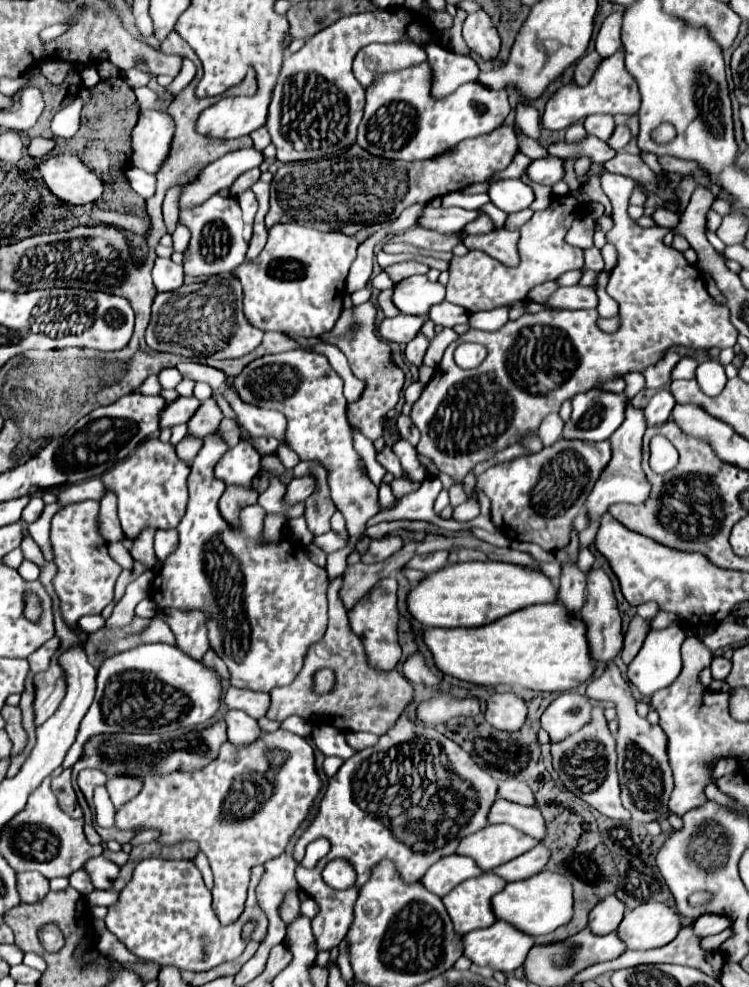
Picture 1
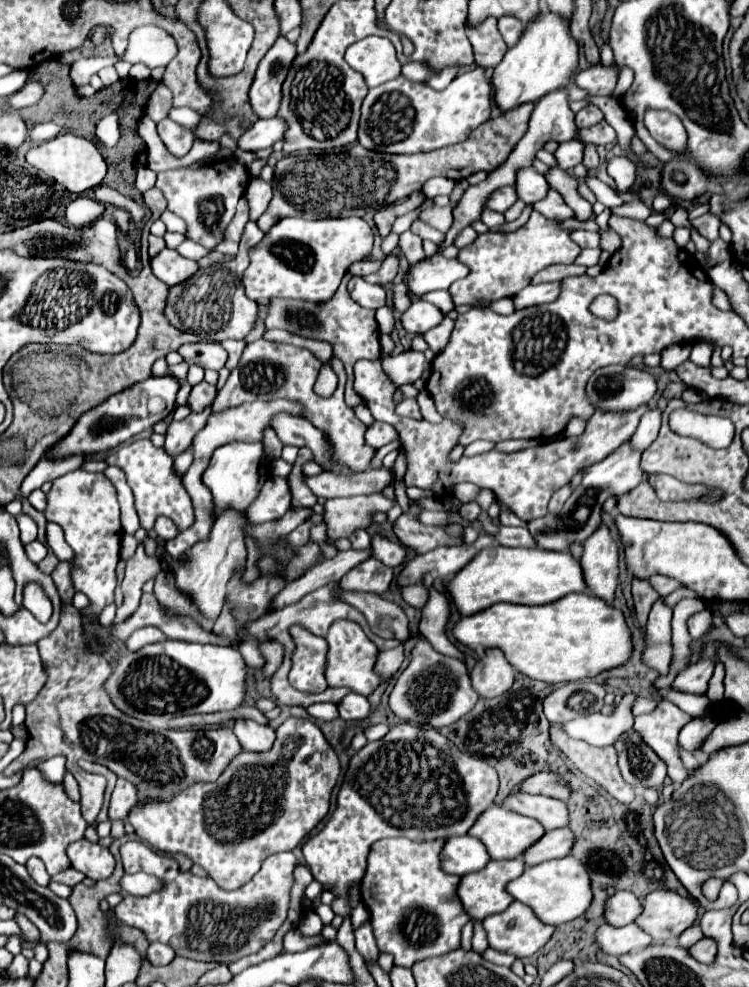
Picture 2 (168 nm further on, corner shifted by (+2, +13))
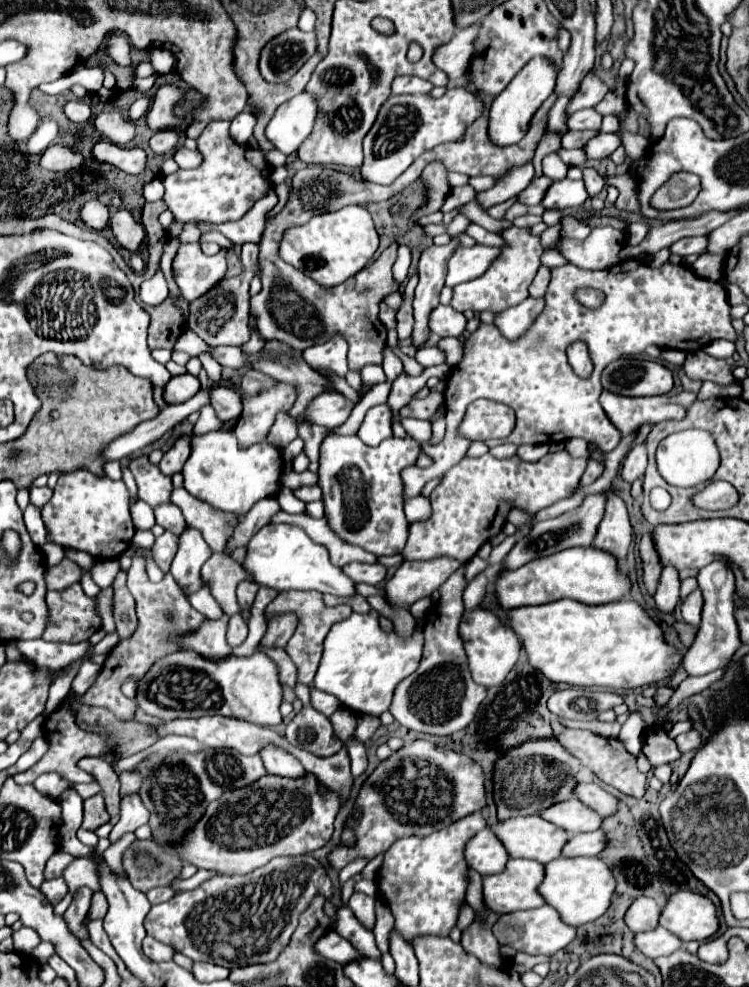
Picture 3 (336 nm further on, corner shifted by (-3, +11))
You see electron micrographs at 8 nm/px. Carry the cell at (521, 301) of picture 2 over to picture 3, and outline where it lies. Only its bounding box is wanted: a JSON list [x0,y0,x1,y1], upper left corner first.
[494,297,544,341]

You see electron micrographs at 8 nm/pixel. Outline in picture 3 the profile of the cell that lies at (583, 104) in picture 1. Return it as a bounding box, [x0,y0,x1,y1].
[566,75,608,115]

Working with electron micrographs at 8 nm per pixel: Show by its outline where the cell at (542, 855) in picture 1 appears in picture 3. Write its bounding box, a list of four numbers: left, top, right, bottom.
[562,829,606,857]

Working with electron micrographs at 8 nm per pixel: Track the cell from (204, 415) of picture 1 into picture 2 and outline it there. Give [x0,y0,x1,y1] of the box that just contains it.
[163,407,211,457]

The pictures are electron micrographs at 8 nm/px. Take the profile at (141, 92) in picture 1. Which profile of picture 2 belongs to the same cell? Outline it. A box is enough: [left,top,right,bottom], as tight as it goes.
[168,107,201,132]

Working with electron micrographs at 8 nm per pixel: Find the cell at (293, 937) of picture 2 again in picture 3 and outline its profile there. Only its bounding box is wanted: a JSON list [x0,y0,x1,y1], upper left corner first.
[316,931,364,965]

